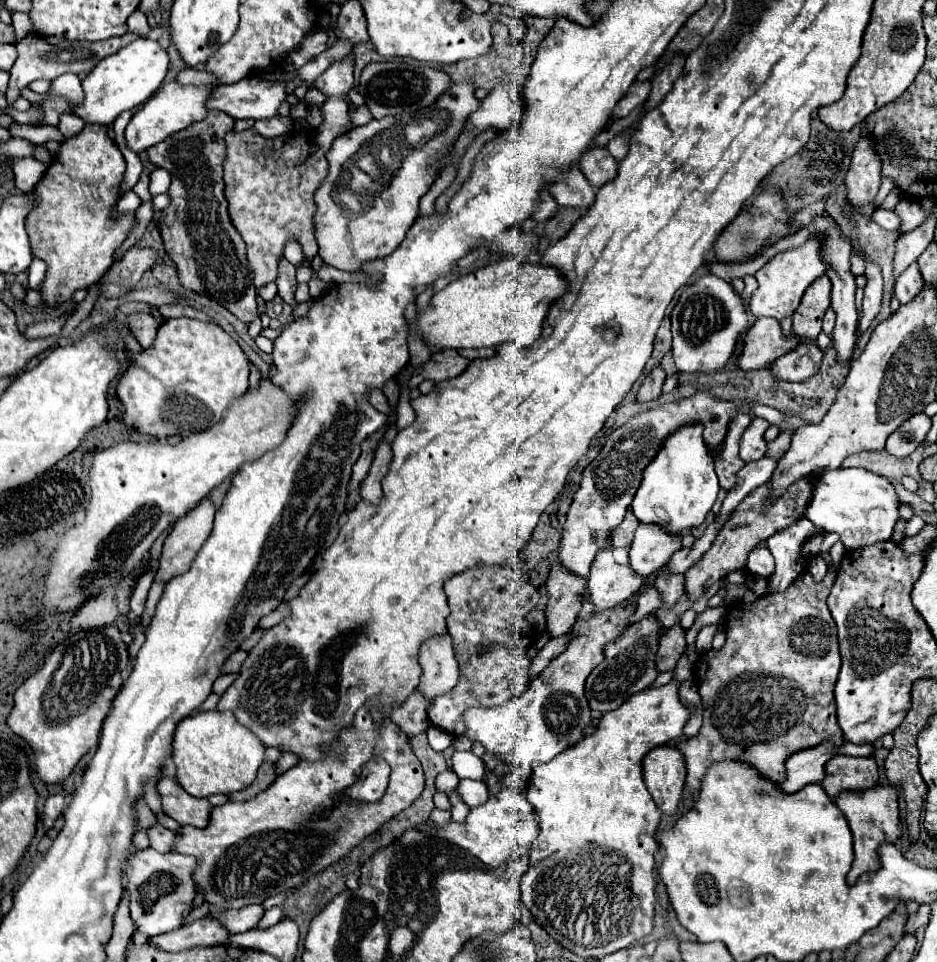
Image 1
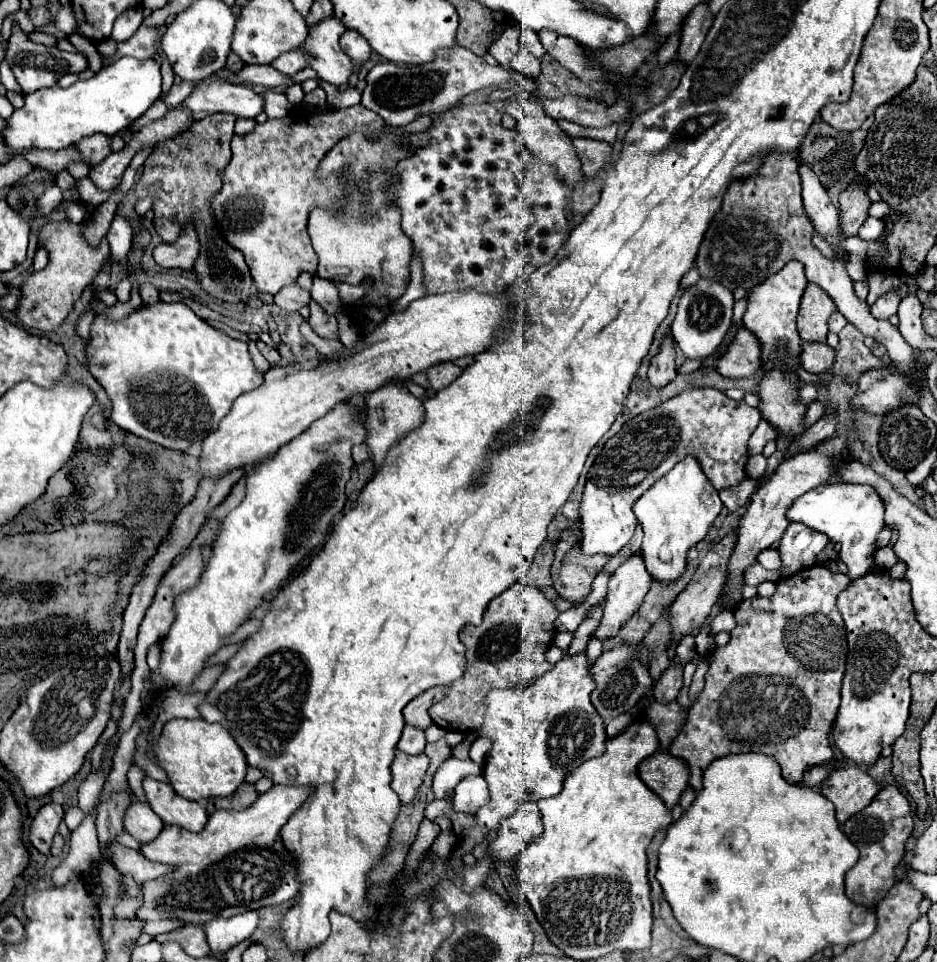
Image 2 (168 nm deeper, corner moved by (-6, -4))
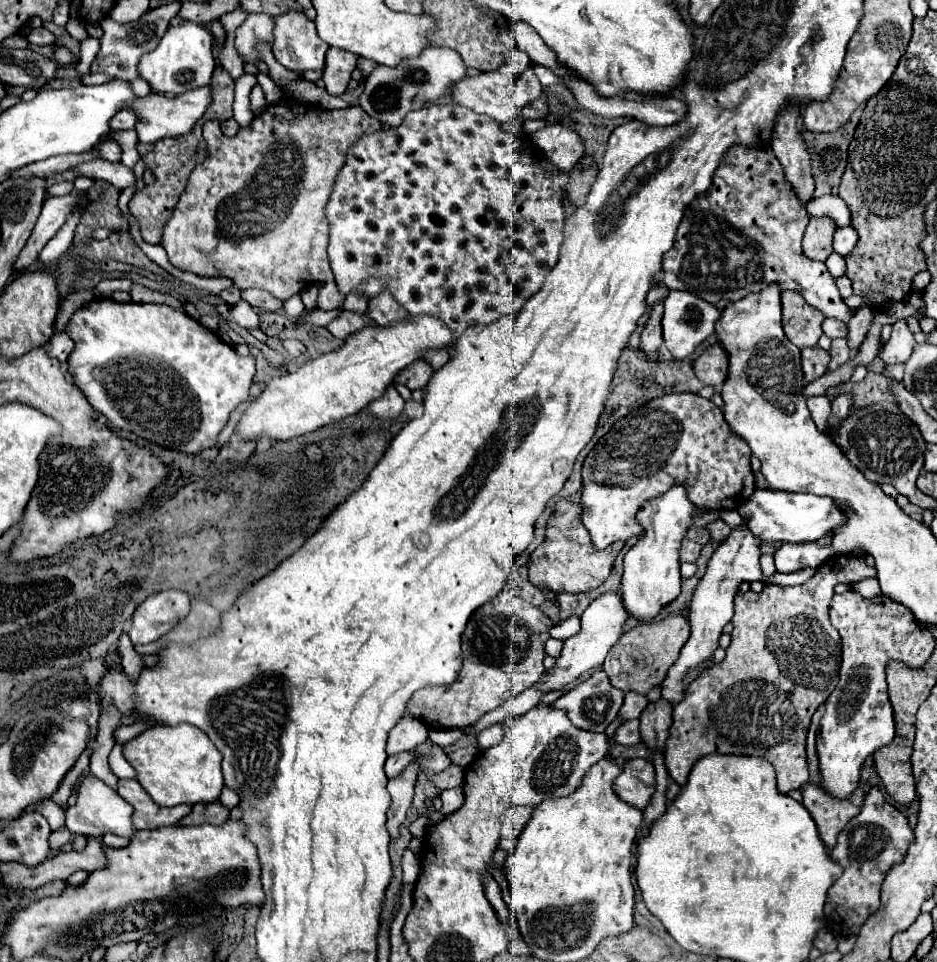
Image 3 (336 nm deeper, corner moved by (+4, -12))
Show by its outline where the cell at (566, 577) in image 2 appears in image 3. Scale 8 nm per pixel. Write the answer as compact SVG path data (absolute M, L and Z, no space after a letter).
M559 500L553 518L547 522L545 540L531 552L529 580L537 588L559 592L589 592L597 588L611 572L615 556L623 548L623 542L611 544L607 550L595 550L589 540L589 532L581 524L581 506L575 500Z

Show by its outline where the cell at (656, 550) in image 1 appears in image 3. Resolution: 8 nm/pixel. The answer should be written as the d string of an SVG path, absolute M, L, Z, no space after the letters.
M605 592L599 598L595 598L581 616L581 632L577 632L575 636L565 640L565 646L563 646L561 656L557 658L557 664L549 670L549 676L543 678L537 686L541 686L547 692L553 692L561 686L569 686L571 682L575 682L579 676L583 676L591 668L601 668L609 648L621 638L623 624L627 618L629 618L629 612L623 606L621 594Z

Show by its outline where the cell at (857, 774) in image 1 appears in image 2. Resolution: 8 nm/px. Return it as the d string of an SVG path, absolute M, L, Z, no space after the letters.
M857 766L835 768L821 784L821 794L835 804L839 824L845 824L853 814L867 808L877 792L879 786L873 778Z

